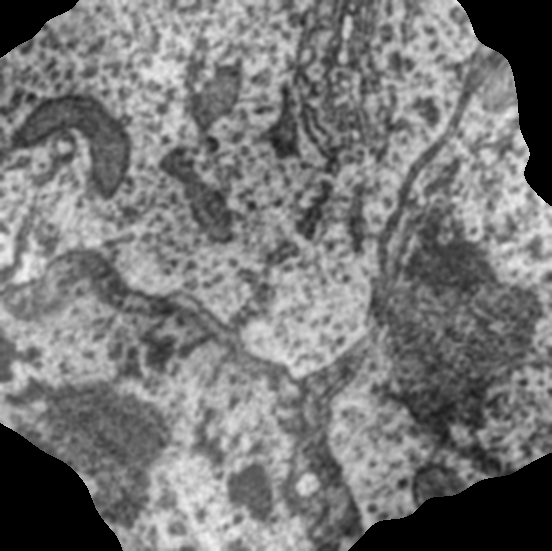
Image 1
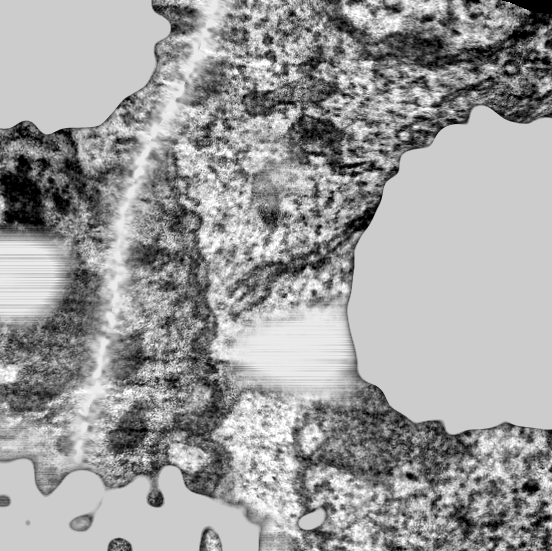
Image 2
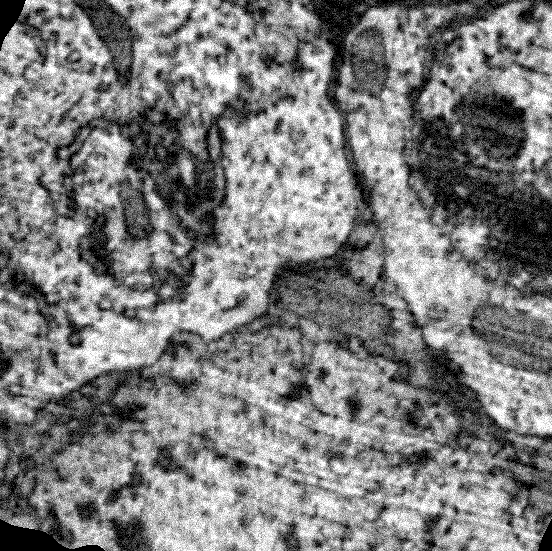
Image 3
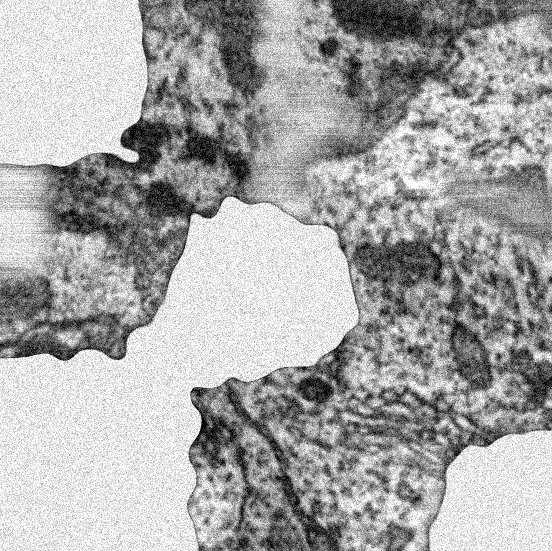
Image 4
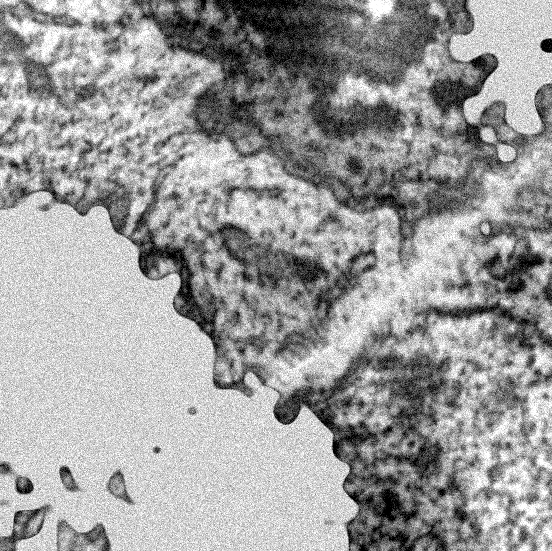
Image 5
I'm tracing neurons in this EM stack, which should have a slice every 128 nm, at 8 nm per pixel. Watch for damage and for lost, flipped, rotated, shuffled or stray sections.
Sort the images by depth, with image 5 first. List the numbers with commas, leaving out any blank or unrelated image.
5, 2, 1, 4, 3

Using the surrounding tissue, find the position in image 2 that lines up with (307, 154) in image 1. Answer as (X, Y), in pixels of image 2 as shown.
(368, 170)

